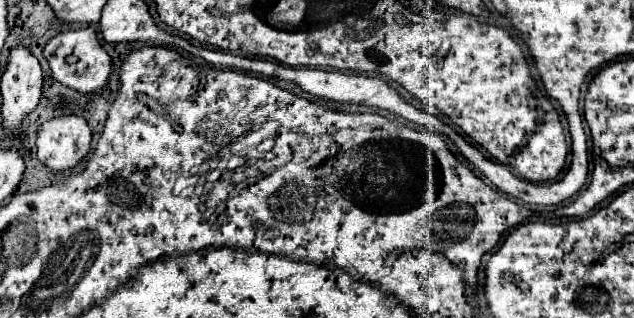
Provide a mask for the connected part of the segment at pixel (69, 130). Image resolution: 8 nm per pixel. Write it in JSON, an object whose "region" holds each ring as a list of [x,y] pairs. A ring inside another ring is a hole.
{"region":[[[61,115],[37,129],[37,157],[53,171],[73,169],[89,151],[91,129],[83,117]]]}

